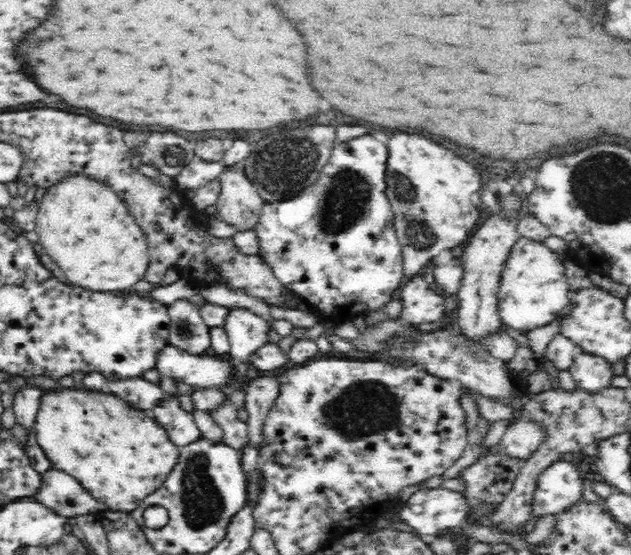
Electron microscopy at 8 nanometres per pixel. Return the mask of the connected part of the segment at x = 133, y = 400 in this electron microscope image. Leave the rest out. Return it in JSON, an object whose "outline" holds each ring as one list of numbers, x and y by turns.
{"outline":[[141,376,126,378,111,378,107,381,111,394,126,401,131,407,137,407,148,412,165,393,160,384,145,380]]}

